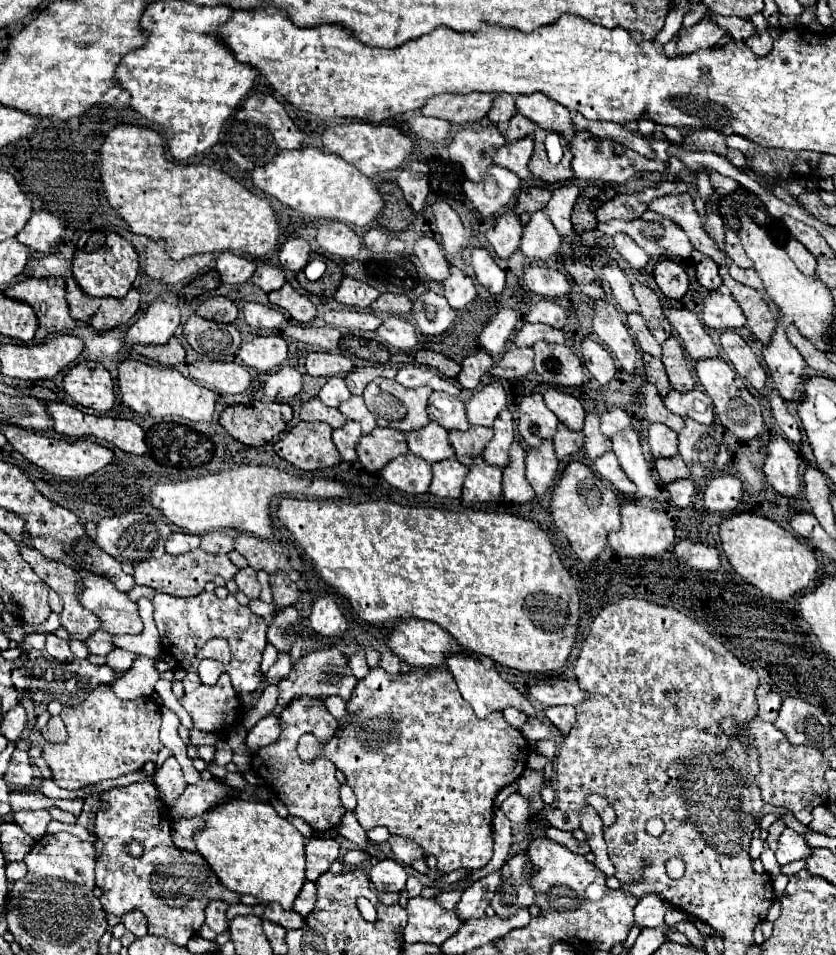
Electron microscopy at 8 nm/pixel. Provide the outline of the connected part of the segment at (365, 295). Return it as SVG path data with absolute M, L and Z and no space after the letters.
M344 277L344 281L340 283L334 299L342 305L348 305L348 307L356 307L356 309L366 309L370 307L370 303L380 295L380 291L376 291L376 287L364 283L364 281L358 281L358 279L350 279L350 277Z

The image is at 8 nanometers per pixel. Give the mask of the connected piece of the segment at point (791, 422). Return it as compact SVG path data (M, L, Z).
M776 389L770 391L770 407L772 407L772 415L780 427L780 431L784 433L784 437L790 441L790 443L796 443L800 445L802 441L802 431L800 431L800 423L796 417L790 415L788 407L786 407L786 401L780 399L780 393Z

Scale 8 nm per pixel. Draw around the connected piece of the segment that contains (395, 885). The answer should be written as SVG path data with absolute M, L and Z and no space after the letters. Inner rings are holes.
M382 859L370 869L370 881L378 891L396 891L400 893L406 885L406 869L394 859Z

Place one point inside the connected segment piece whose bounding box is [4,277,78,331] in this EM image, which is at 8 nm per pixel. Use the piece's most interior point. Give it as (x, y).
(47, 297)

